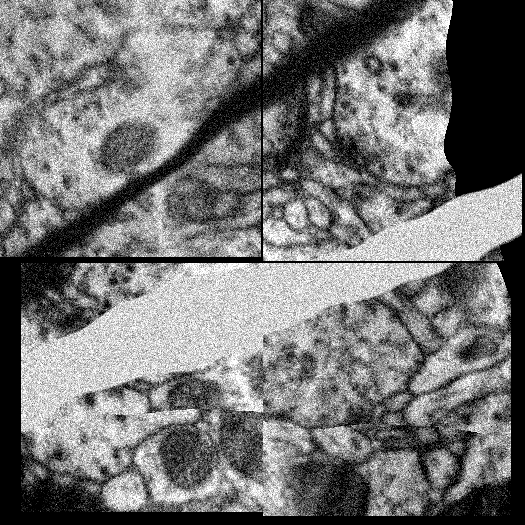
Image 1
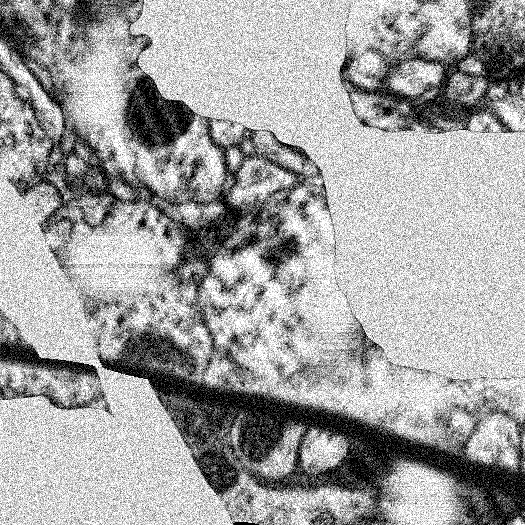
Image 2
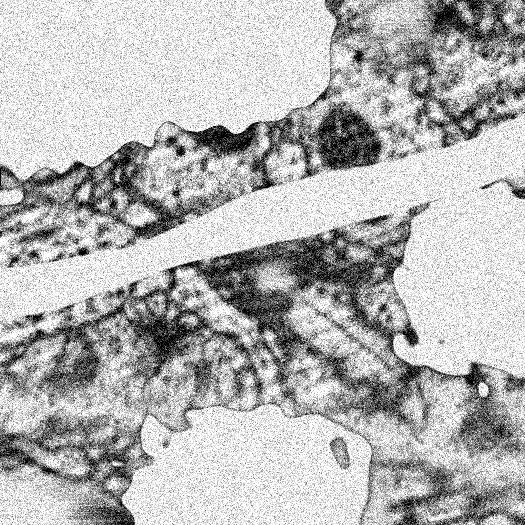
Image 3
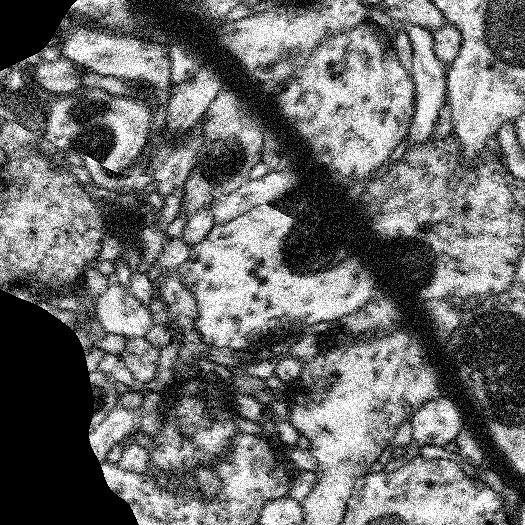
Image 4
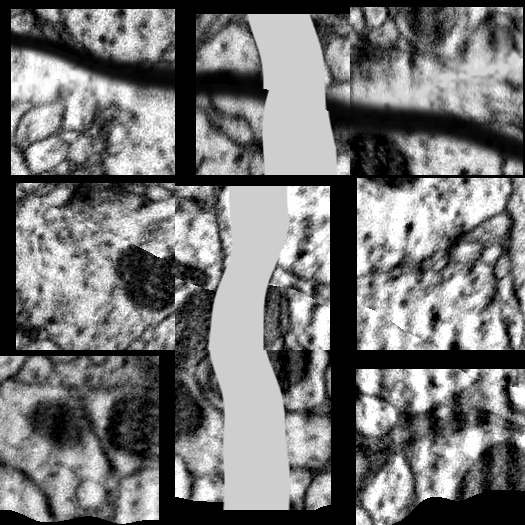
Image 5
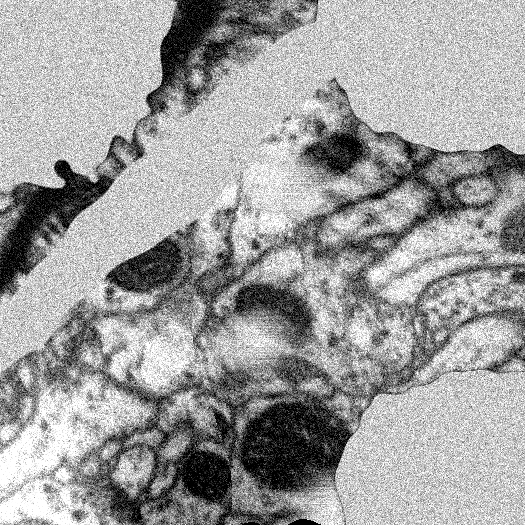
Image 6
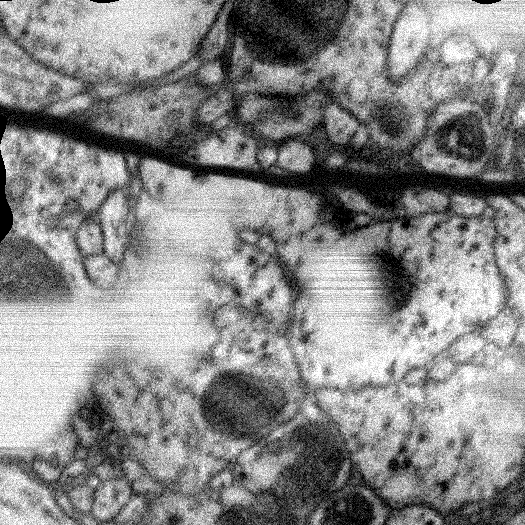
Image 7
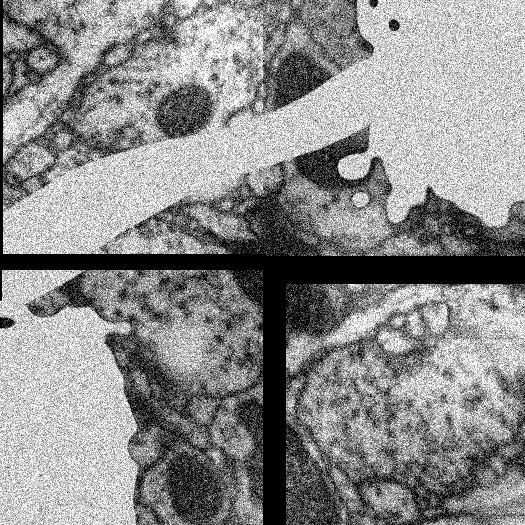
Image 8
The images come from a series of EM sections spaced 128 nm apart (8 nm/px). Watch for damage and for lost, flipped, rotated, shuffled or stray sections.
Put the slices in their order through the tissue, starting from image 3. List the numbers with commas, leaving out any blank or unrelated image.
3, 8, 1, 2, 5, 7, 4, 6

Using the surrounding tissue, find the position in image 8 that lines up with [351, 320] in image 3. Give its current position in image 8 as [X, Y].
[206, 293]

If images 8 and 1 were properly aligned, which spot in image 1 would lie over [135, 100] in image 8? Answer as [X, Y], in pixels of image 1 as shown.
[83, 138]

